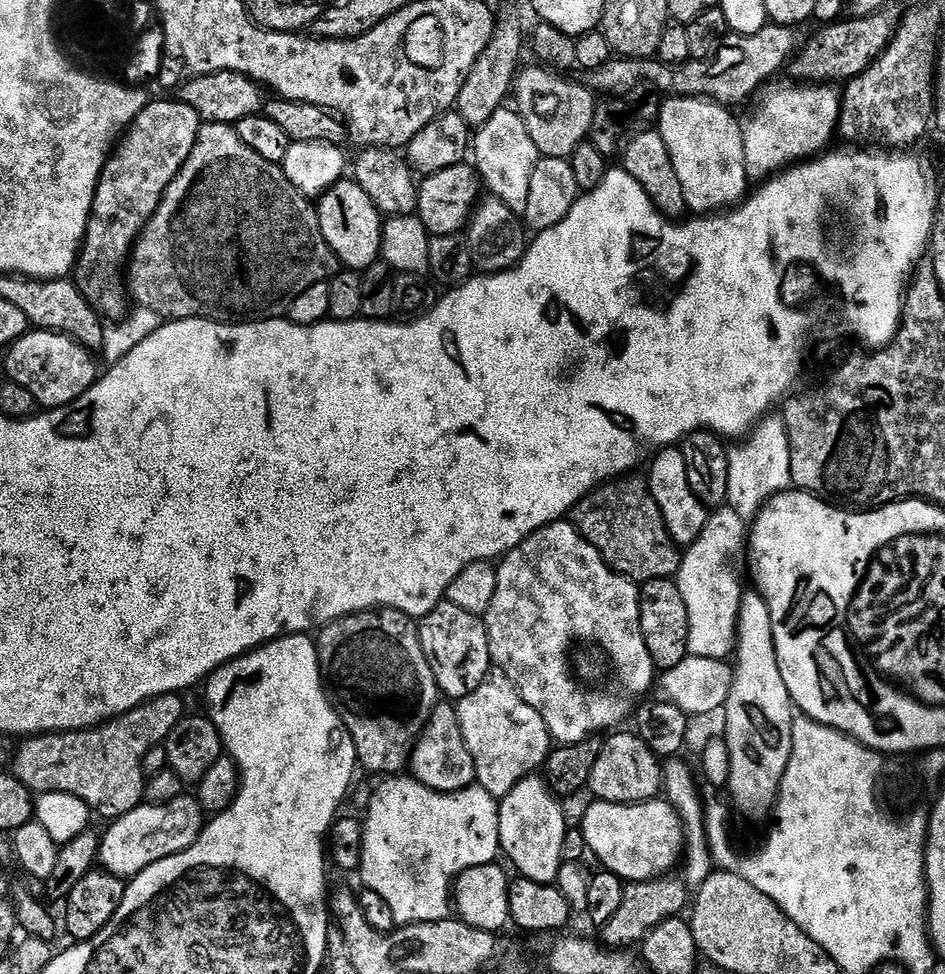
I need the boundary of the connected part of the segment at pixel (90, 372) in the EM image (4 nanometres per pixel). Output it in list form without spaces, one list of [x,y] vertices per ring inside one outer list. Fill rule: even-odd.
[[[29,330],[22,339],[11,344],[6,355],[4,368],[8,371],[7,379],[18,386],[26,386],[26,390],[34,394],[37,405],[44,410],[67,408],[98,379],[93,353],[61,332]]]

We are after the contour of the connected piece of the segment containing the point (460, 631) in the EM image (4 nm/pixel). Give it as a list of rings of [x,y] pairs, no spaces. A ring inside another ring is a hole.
[[[441,602],[430,615],[419,621],[418,627],[422,650],[445,697],[453,696],[453,701],[458,702],[484,684],[494,665],[483,616],[470,614],[470,610],[462,610],[462,606]]]

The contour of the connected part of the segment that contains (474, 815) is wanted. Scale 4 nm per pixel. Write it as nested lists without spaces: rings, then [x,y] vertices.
[[[392,774],[385,780],[388,781],[377,786],[376,793],[368,804],[364,832],[362,828],[358,836],[358,876],[364,879],[364,884],[370,891],[377,892],[388,903],[393,918],[400,923],[397,925],[415,926],[447,920],[454,908],[450,899],[454,881],[466,870],[493,863],[501,855],[498,830],[500,805],[497,797],[479,786],[463,788],[457,792],[435,792],[408,774]]]

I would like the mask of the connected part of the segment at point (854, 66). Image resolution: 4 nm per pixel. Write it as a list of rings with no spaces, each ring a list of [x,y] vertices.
[[[886,14],[861,15],[859,18],[846,21],[845,24],[835,22],[821,27],[821,32],[804,49],[800,48],[791,57],[790,69],[792,68],[793,74],[797,76],[795,79],[800,82],[847,82],[853,76],[861,76],[888,49],[888,42],[894,35],[894,20],[892,24],[891,18],[884,15]]]

